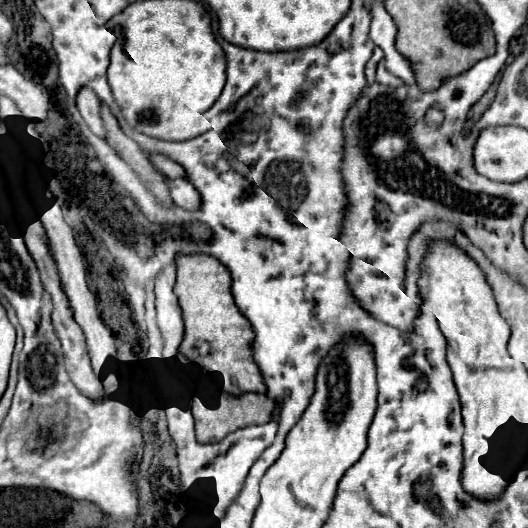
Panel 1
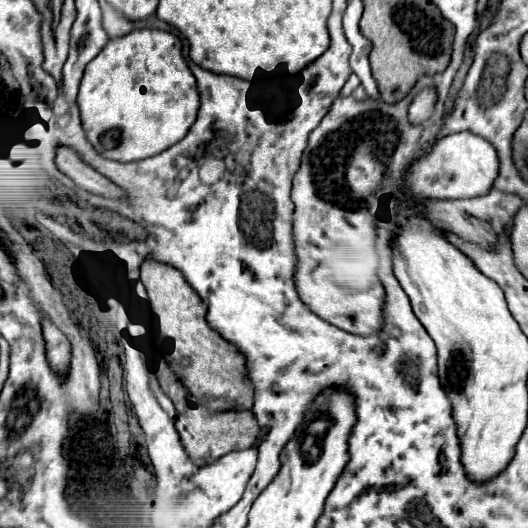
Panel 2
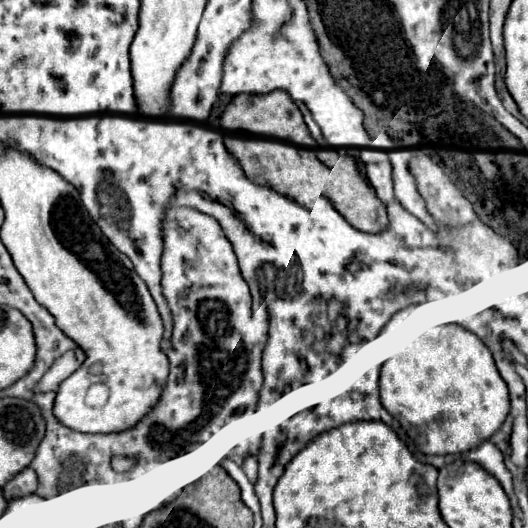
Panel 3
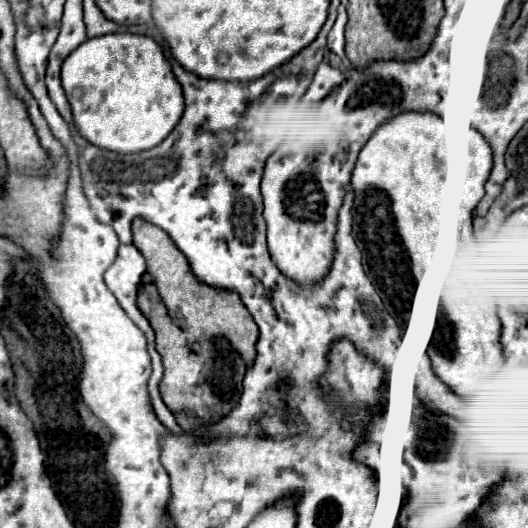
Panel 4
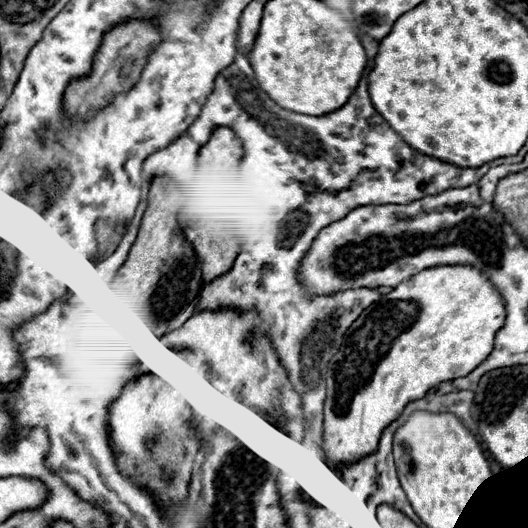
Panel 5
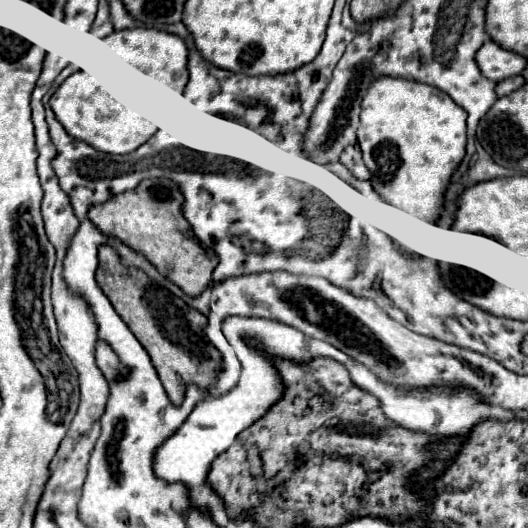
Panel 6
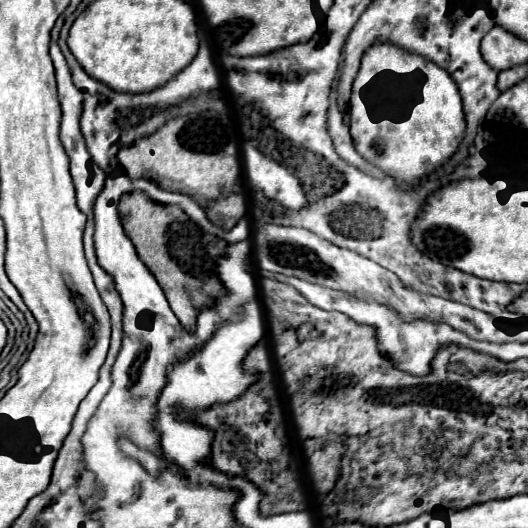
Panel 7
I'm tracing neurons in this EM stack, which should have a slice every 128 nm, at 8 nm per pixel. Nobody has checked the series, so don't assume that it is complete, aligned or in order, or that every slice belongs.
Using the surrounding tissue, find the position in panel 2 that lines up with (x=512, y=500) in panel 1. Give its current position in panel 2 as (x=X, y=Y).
(x=503, y=518)

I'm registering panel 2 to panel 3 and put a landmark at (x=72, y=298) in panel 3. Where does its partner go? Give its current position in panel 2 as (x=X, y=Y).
(x=464, y=279)

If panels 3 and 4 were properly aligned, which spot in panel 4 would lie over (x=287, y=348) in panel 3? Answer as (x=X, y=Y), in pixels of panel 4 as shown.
(x=263, y=147)

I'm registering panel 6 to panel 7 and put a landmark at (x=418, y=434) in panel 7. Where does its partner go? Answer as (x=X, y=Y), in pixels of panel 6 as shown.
(x=429, y=478)

